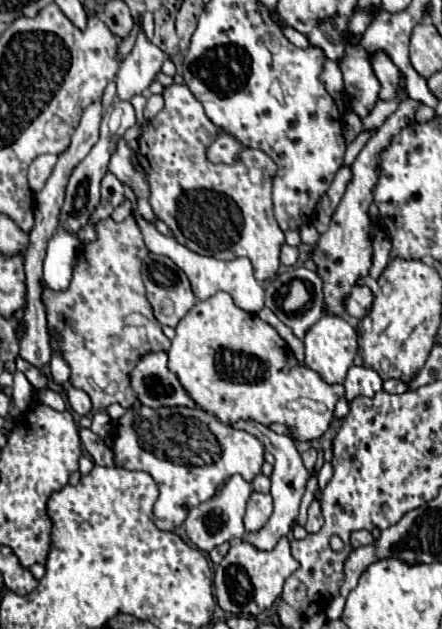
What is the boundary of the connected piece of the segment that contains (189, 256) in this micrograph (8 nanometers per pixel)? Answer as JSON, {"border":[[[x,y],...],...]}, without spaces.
{"border":[[[133,208],[133,216],[135,216],[135,220],[137,220],[137,226],[141,228],[141,234],[143,234],[143,238],[145,238],[145,244],[147,244],[149,252],[169,256],[169,258],[187,274],[187,278],[189,278],[189,282],[191,282],[191,288],[193,288],[193,292],[195,292],[195,296],[197,296],[199,300],[207,300],[207,298],[211,298],[213,294],[217,294],[219,290],[223,290],[223,292],[227,292],[227,294],[233,298],[233,302],[235,302],[241,310],[245,310],[245,312],[257,314],[257,312],[263,308],[265,292],[263,292],[263,286],[255,280],[255,276],[253,276],[253,266],[251,266],[251,262],[249,262],[247,258],[235,258],[235,260],[231,260],[231,262],[225,262],[225,260],[217,260],[217,258],[211,258],[211,256],[199,256],[199,254],[191,252],[189,248],[185,248],[183,244],[179,244],[175,238],[163,236],[163,234],[155,228],[155,224],[149,222],[149,220],[145,220],[135,208]]]}

